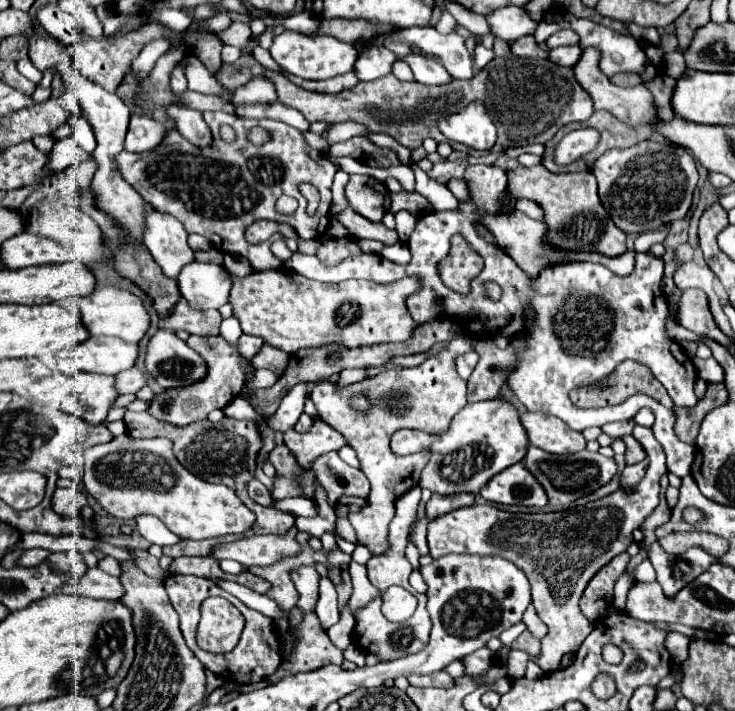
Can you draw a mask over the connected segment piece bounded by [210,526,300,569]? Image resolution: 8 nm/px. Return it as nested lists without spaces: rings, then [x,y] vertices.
[[[293,526],[284,537],[252,535],[252,537],[242,537],[232,543],[214,545],[210,557],[214,557],[216,561],[234,559],[242,563],[246,569],[252,565],[270,565],[282,557],[296,555],[300,551],[300,545],[294,541],[294,535],[297,532],[298,530]]]

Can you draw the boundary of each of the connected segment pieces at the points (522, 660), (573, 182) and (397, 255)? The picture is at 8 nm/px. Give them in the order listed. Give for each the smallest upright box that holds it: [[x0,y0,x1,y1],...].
[[428,425,667,679],[508,165,626,257],[382,241,410,265]]

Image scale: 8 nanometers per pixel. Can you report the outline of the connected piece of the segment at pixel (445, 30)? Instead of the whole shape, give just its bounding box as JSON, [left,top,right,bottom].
[436,11,456,35]

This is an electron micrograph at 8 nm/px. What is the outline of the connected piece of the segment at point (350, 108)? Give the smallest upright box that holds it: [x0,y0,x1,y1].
[216,51,594,153]

